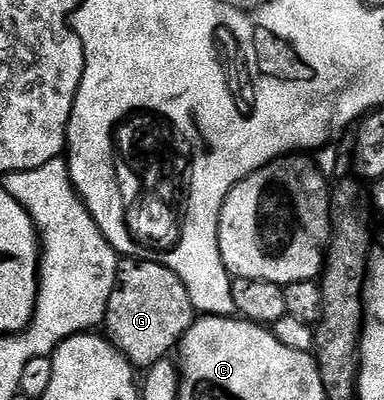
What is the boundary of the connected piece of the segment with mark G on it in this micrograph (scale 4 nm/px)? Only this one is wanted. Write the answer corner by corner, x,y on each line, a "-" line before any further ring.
124,260
116,272
116,287
108,301
108,311
104,314
102,323
106,331
106,337
116,349
122,352
122,356
137,371
146,372
154,364
165,361
168,354
177,349
184,334
191,328
194,321
194,311
190,304
190,292
186,292
186,284
178,280
170,268
166,268
157,262
142,262
139,260

